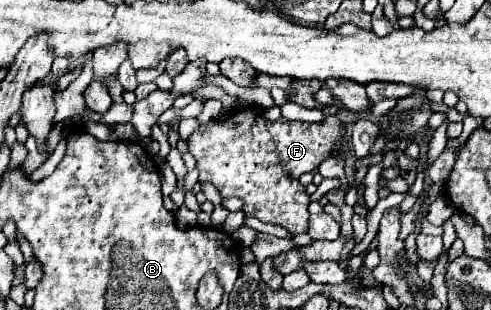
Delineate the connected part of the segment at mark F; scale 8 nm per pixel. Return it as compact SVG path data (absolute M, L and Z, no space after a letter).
M248 105L234 109L224 121L198 125L188 137L188 151L196 159L200 181L216 185L222 197L242 199L242 211L264 223L282 225L290 235L308 231L308 193L298 181L302 173L314 171L334 149L338 149L342 127L336 115L328 115L322 125L288 121L266 121L264 109Z

